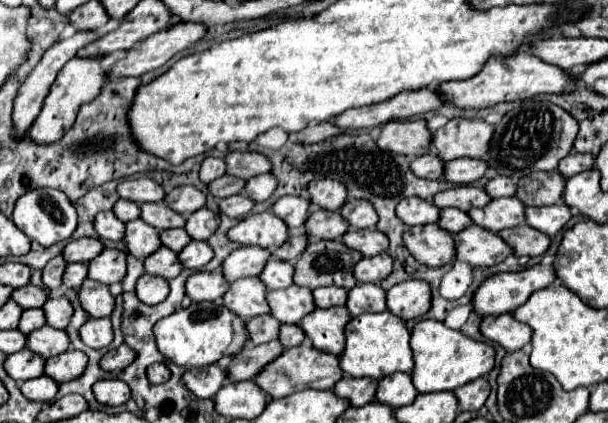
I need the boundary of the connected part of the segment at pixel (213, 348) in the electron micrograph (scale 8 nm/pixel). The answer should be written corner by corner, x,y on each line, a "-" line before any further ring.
192,303
188,309
180,309
170,317
164,317
154,325
154,337
158,351
180,367
206,367
216,363
224,355
236,355
248,341
244,321
224,305
216,303

